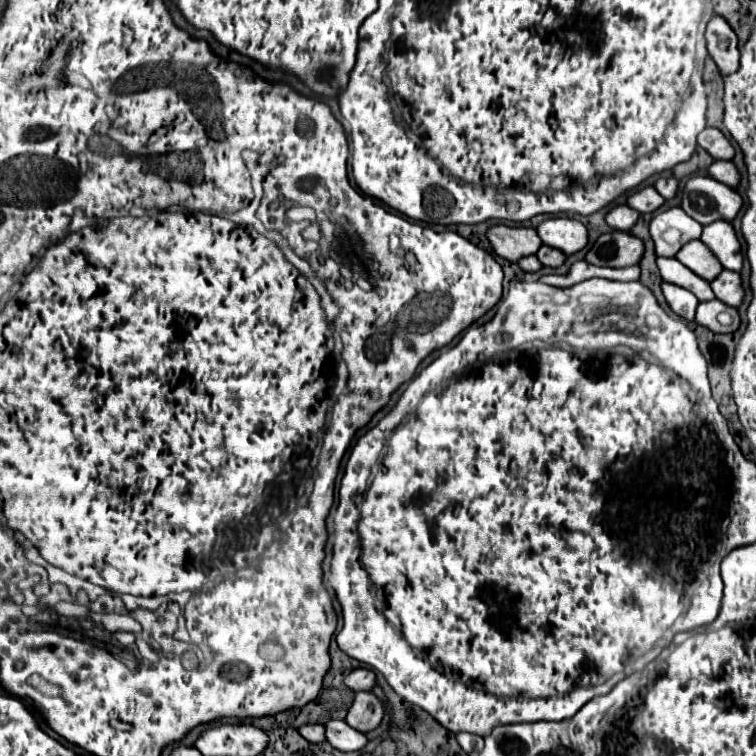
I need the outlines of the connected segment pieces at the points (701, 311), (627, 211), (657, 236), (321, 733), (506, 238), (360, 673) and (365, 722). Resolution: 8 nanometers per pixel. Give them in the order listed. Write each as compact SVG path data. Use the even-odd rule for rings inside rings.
M719 299L699 303L699 307L697 307L697 319L695 319L695 321L697 321L699 325L703 325L703 327L707 327L707 329L711 329L713 333L735 333L735 331L737 331L737 327L739 327L739 323L741 323L737 309L733 309L733 307L725 305L725 303L721 303ZM721 311L727 311L727 313L731 313L731 315L733 315L733 319L735 319L735 321L733 321L733 325L731 325L731 327L723 327L723 325L717 321L717 315L719 315Z
M617 205L617 207L613 207L613 209L609 211L607 223L609 223L613 229L617 229L617 231L629 231L629 229L637 223L639 215L641 215L639 211L631 209L631 207L627 207L627 205Z
M671 207L653 217L649 229L655 241L657 255L675 257L685 243L701 237L703 225L691 219L687 213L683 213L681 207Z
M303 725L299 733L309 741L309 743L323 743L325 741L325 725Z
M495 225L487 231L487 239L491 241L493 251L511 263L517 263L521 257L535 255L543 245L537 229L527 227Z
M355 669L345 677L345 685L353 691L371 691L375 685L375 673L371 669Z
M357 693L347 713L347 723L357 731L367 733L379 727L383 715L385 715L383 703L373 693Z

